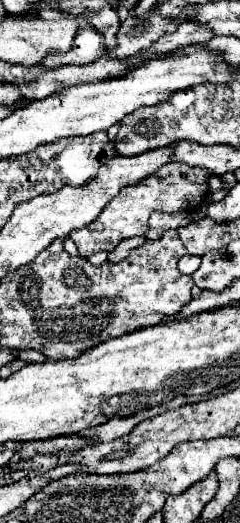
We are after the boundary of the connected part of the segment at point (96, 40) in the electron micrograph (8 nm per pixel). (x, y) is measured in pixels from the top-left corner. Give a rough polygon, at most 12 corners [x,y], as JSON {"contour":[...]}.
{"contour":[[83,17],[71,53],[45,57],[51,71],[63,65],[89,65],[103,55],[103,35]]}

